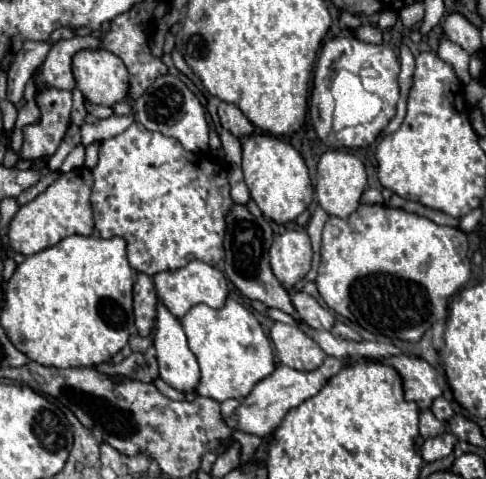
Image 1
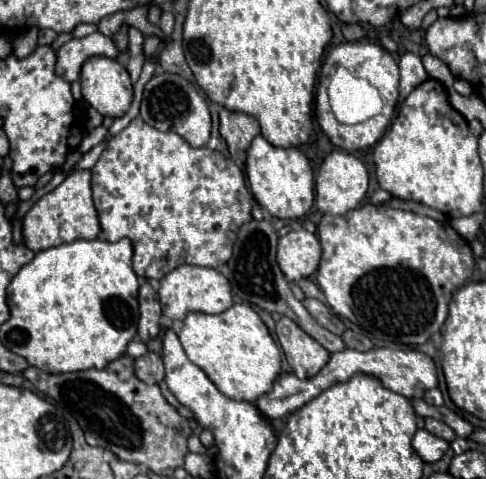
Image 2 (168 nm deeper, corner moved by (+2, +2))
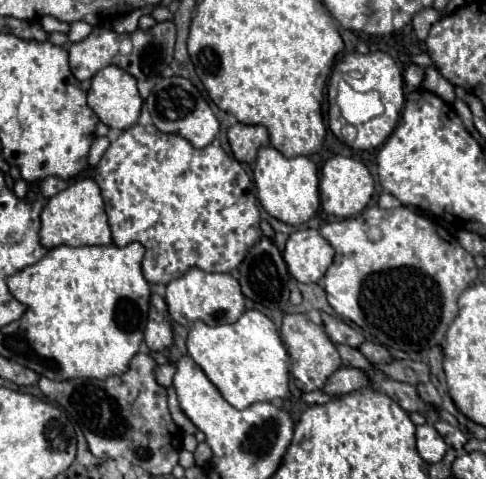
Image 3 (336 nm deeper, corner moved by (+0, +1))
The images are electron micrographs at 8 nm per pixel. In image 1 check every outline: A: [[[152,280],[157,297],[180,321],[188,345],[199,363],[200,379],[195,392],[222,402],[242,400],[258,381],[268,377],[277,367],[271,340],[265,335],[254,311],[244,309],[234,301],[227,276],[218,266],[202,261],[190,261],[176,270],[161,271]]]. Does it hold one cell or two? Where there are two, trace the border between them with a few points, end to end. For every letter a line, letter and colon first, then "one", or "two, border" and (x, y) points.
A: two, border (230, 295), (218, 308), (202, 303), (195, 304), (179, 320)

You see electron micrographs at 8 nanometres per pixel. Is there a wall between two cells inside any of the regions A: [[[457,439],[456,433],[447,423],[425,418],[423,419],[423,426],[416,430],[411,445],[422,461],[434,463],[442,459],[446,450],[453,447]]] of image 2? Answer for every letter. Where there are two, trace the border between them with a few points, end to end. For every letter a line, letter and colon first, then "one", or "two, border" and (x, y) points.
A: two, border (422, 426), (437, 436), (452, 445)

